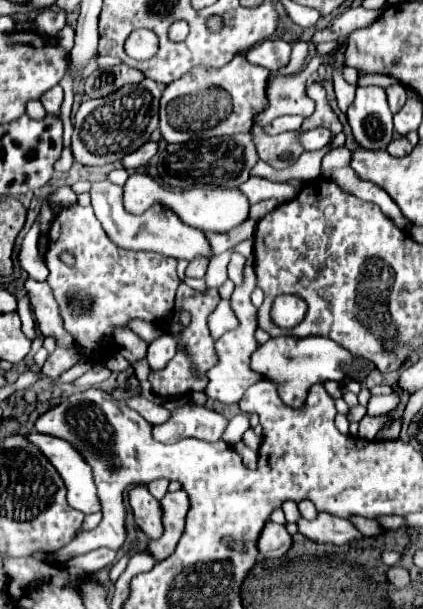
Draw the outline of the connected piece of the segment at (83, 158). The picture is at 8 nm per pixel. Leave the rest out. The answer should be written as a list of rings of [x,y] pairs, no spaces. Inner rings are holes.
[[[144,78],[140,84],[126,84],[106,98],[84,100],[76,112],[72,136],[72,152],[76,162],[86,166],[120,162],[120,158],[132,154],[148,142],[152,132],[158,128],[158,102],[162,90],[162,84]]]

